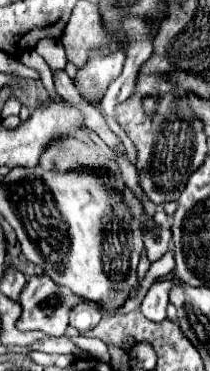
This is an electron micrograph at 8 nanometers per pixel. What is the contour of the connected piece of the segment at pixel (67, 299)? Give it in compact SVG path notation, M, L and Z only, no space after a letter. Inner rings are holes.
M43 275L27 281L19 301L23 307L17 321L19 331L41 331L49 337L61 337L69 323L71 305L77 305L81 299Z

